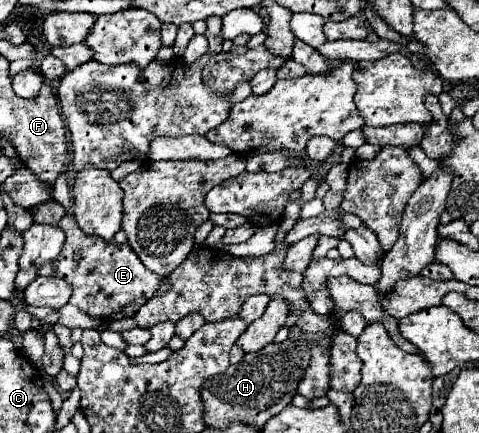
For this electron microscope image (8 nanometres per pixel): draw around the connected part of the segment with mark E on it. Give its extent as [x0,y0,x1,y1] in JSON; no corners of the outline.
[39,215,161,321]

